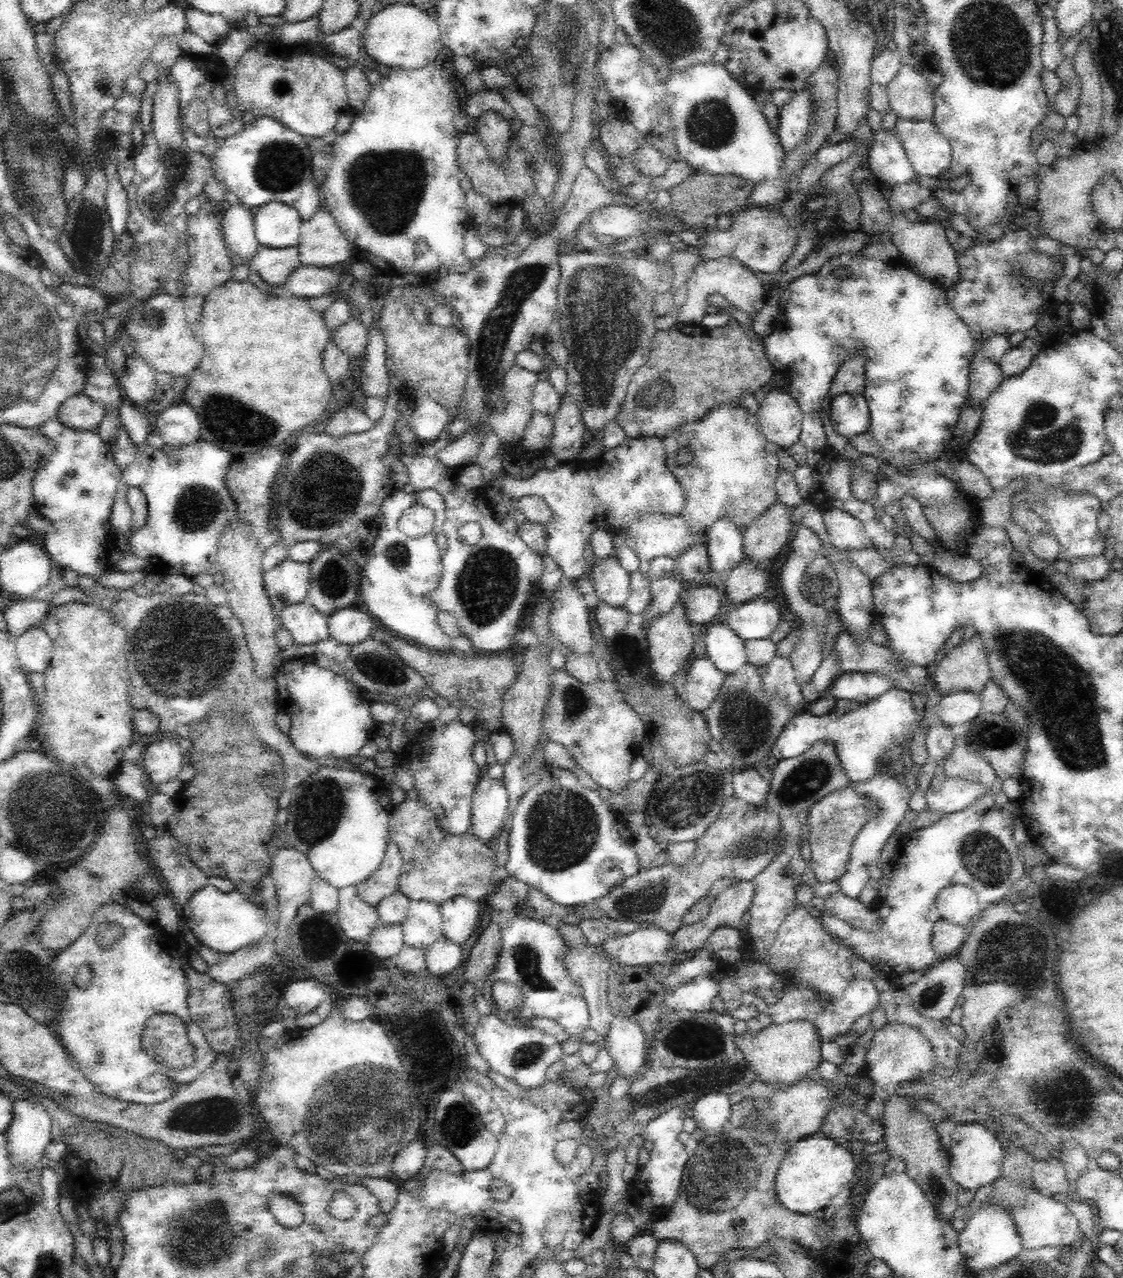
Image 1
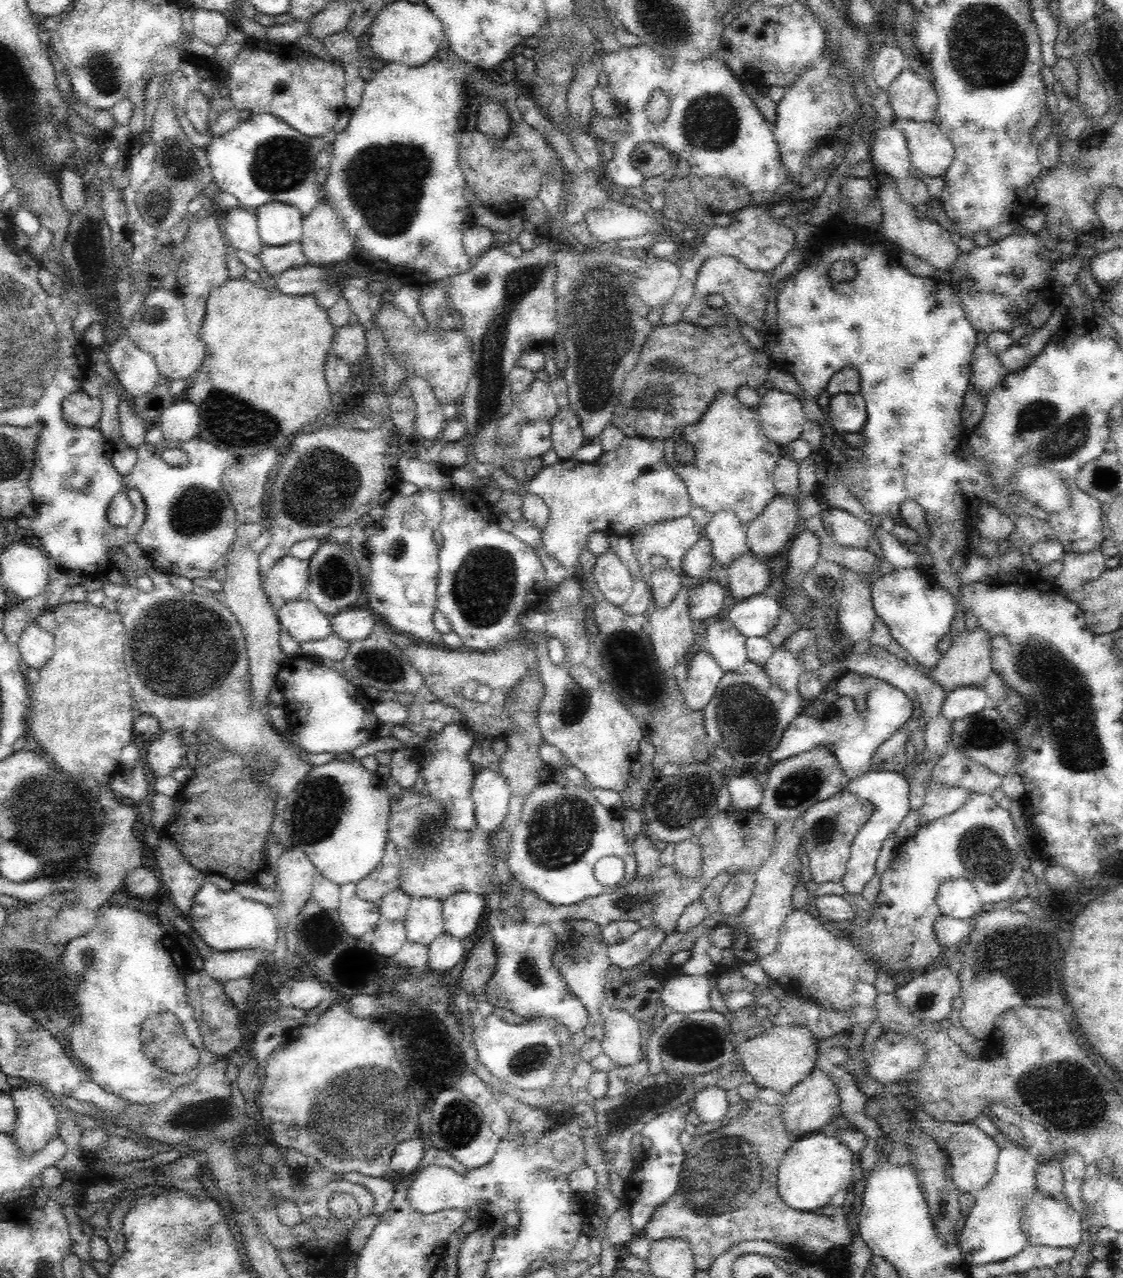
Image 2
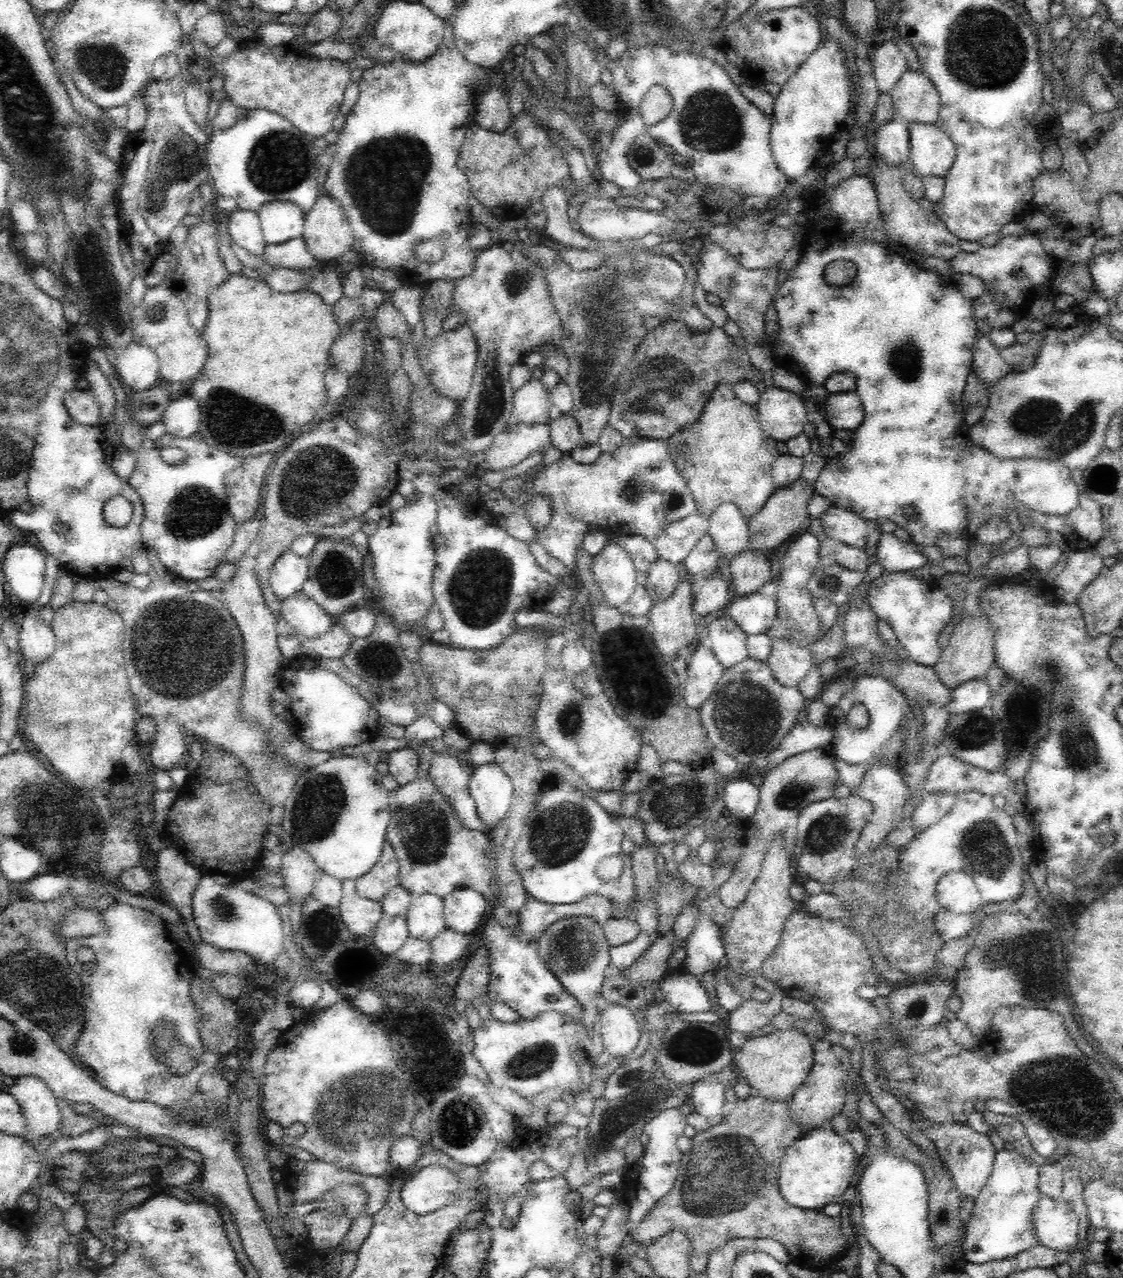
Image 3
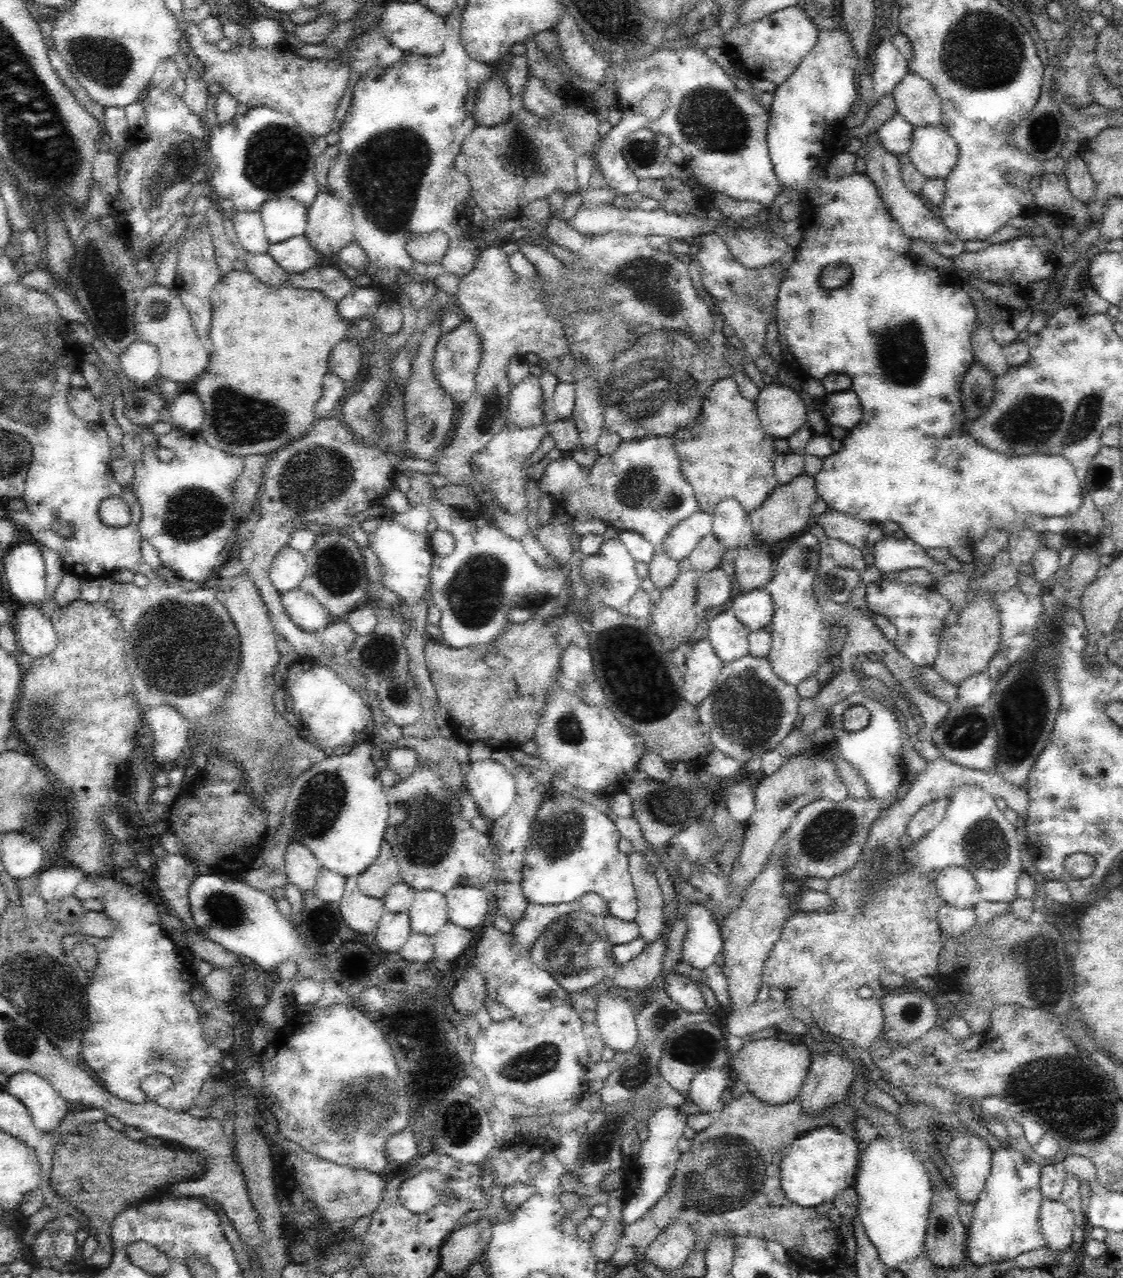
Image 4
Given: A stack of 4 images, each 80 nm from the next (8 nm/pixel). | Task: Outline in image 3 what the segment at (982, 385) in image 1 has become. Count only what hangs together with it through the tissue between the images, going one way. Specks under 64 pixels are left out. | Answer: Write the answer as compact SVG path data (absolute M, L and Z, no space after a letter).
M978 334L974 343L972 371L980 377L980 380L991 387L1006 376L1011 368L1012 366L1000 355L1000 349L991 343L990 337Z

